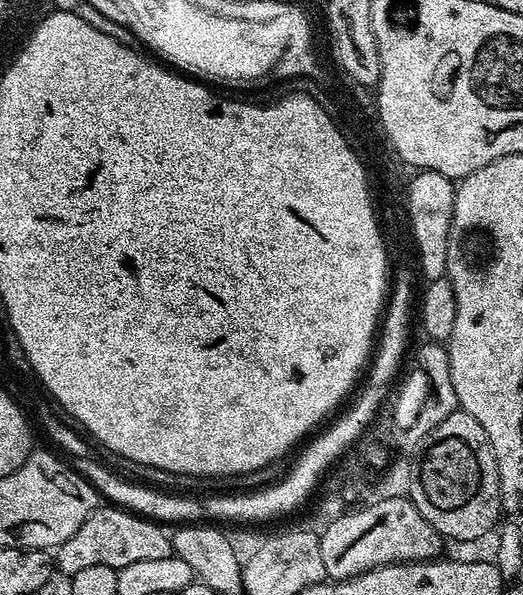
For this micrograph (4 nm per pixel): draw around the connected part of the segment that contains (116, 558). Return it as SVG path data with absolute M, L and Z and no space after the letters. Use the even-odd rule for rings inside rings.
M100 506L88 515L70 539L55 549L54 564L59 575L61 572L64 578L71 578L78 574L78 570L86 570L86 566L117 569L130 566L130 562L142 562L145 558L170 558L173 555L171 535L157 521L145 520L143 516L115 506Z

